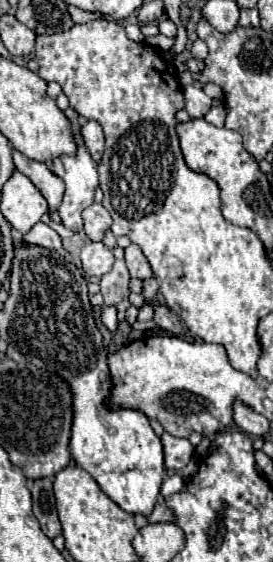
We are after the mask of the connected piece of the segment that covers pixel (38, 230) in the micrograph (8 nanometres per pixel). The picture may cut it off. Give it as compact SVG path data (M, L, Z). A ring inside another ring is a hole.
M37 223L29 233L25 233L23 235L23 243L25 245L53 249L53 251L59 251L61 249L61 237L57 235L57 231L53 231L45 223Z

